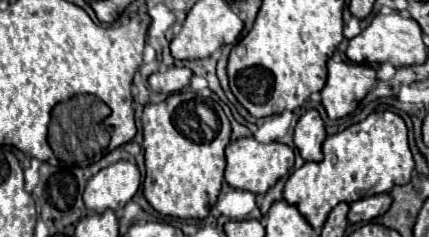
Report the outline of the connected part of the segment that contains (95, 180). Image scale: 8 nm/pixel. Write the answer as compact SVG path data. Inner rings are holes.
M117 162L99 170L85 188L83 202L93 212L123 208L141 184L141 172L135 162Z

